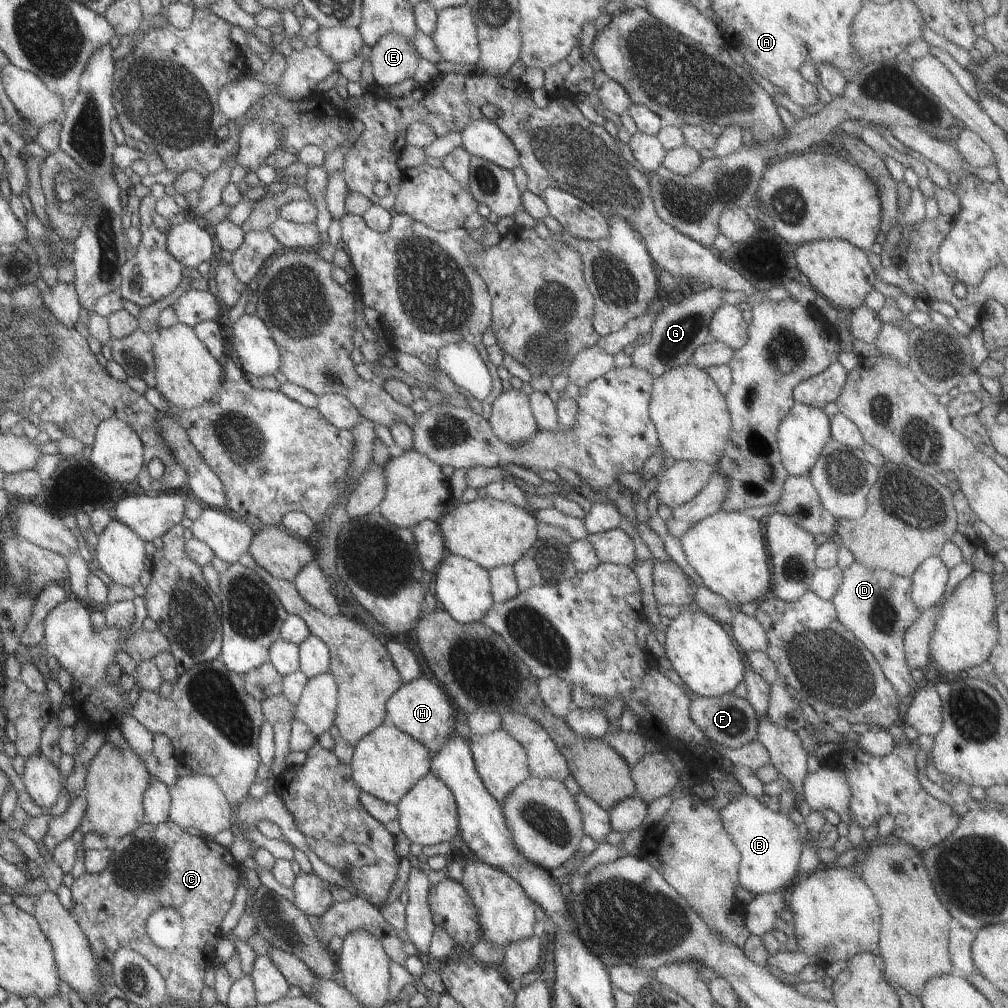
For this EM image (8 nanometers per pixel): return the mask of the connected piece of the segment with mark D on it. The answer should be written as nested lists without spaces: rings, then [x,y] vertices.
[[[851,562],[842,570],[842,580],[829,602],[834,606],[837,620],[873,655],[883,676],[891,683],[899,704],[905,704],[915,683],[907,666],[902,638],[913,621],[922,614],[908,597],[911,576],[899,576],[885,569]]]

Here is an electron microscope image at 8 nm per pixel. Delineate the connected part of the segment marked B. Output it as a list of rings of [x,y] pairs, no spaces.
[[[742,794],[738,800],[718,810],[723,830],[739,851],[740,861],[736,881],[747,892],[758,895],[777,889],[787,889],[795,880],[799,854],[803,850],[804,834],[787,815],[765,807],[755,797]]]

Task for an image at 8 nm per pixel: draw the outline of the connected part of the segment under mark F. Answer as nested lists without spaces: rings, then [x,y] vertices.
[[[732,692],[716,697],[697,695],[690,700],[688,711],[692,723],[704,734],[704,738],[719,742],[724,747],[739,748],[756,738],[758,722],[753,708],[745,699]]]

